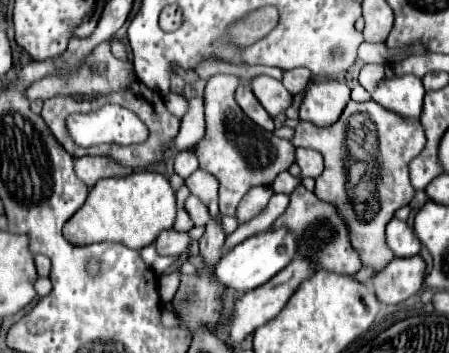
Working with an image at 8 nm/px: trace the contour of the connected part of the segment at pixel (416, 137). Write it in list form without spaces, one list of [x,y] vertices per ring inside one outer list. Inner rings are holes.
[[[373,99],[365,103],[349,101],[339,121],[329,127],[299,121],[291,141],[293,147],[309,147],[323,153],[325,171],[315,179],[315,195],[337,207],[349,227],[351,243],[363,265],[371,265],[375,271],[381,271],[395,257],[385,243],[385,227],[395,211],[405,207],[415,195],[409,179],[409,163],[425,149],[425,131],[421,121],[387,111]],[[367,171],[369,185],[361,185]]]

